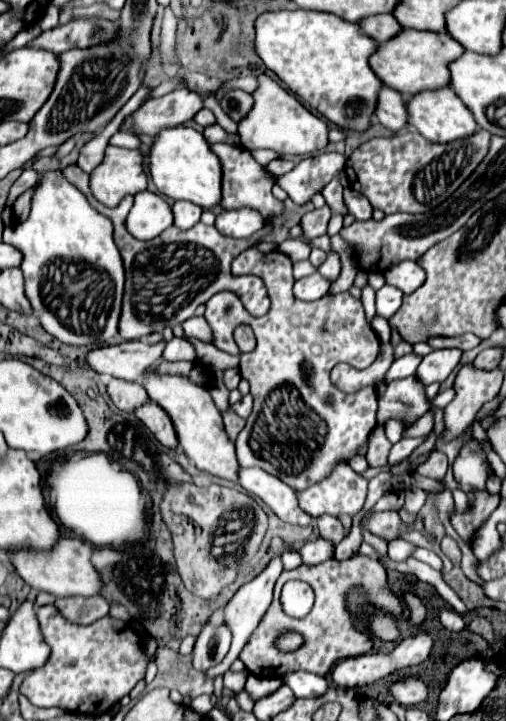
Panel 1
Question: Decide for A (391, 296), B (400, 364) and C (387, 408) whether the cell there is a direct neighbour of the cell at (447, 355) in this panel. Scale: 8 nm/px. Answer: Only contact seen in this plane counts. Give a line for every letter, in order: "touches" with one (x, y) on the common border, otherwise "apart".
A: apart
B: touches (418, 364)
C: touches (418, 380)

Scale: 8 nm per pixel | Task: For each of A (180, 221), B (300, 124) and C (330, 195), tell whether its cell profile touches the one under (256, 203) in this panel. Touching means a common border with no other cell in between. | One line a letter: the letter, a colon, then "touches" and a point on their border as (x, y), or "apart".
A: apart
B: touches (245, 147)
C: apart

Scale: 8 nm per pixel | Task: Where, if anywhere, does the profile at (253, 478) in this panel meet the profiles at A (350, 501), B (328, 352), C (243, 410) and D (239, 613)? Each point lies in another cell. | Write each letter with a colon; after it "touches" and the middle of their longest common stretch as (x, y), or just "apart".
A: touches (302, 508)
B: touches (270, 473)
C: apart
D: apart

